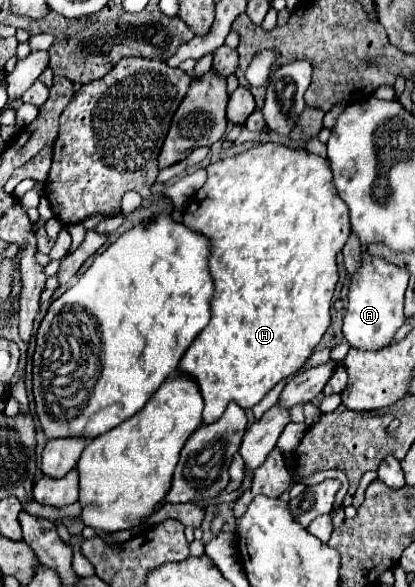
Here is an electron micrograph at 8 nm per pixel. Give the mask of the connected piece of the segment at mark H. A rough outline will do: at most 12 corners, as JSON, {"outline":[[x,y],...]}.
{"outline":[[261,143],[183,213],[211,321],[179,369],[253,407],[331,323],[349,209],[325,157]]}

